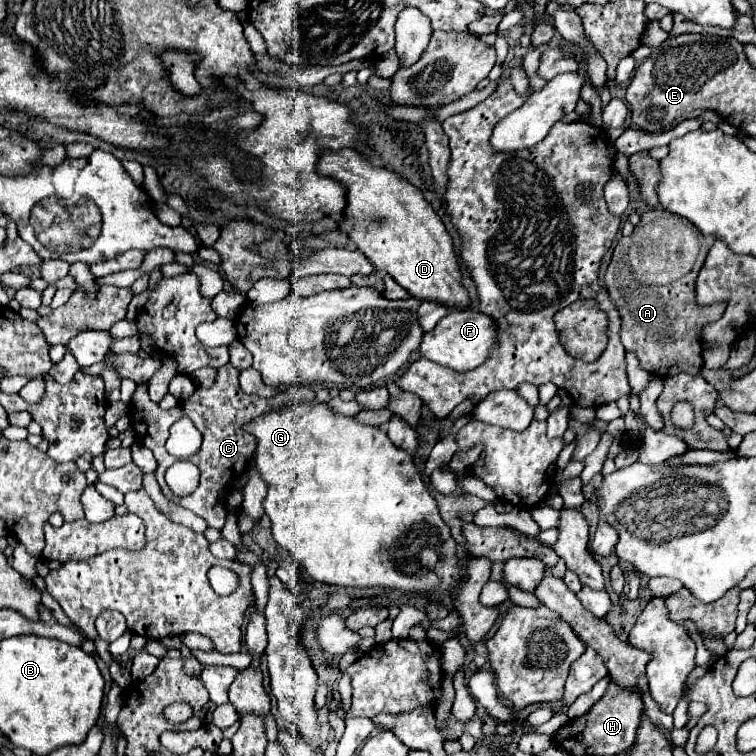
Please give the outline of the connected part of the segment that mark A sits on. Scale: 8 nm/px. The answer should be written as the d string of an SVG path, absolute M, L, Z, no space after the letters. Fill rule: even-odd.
M651 209L641 215L639 225L627 239L629 245L621 243L615 245L611 263L605 271L605 287L621 315L621 343L625 345L625 349L637 355L641 367L647 369L649 373L659 377L665 377L669 373L669 377L673 377L677 373L687 371L691 375L701 375L721 393L721 389L729 387L733 375L729 369L713 371L703 367L699 349L701 341L697 339L697 335L707 321L721 317L723 305L711 305L699 309L695 305L695 277L707 257L707 251L711 249L717 237L715 235L701 237L697 227L685 221L683 217L671 215L665 209ZM673 237L677 237L679 245L667 243L673 241ZM689 265L693 265L691 273ZM643 271L687 271L687 273L685 277L681 277L681 281L661 285L653 283L653 279Z

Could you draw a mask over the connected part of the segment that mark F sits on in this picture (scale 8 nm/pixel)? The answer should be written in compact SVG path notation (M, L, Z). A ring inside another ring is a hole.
M461 309L461 311L451 311L437 323L433 331L425 333L419 349L423 357L427 357L429 361L441 363L453 371L471 371L477 365L485 363L495 347L497 347L497 323L493 321L493 317L481 311Z

